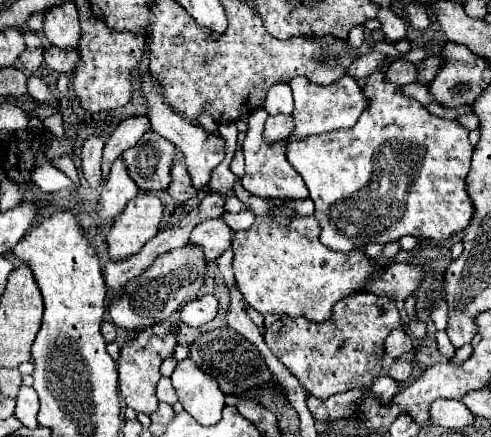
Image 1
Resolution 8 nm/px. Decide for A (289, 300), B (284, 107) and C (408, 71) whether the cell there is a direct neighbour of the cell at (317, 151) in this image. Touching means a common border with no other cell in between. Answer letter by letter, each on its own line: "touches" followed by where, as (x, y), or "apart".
A: touches (329, 246)
B: apart
C: touches (389, 80)

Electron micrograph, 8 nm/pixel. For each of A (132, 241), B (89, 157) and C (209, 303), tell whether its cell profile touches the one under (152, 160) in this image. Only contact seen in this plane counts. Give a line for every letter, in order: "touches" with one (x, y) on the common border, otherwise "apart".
A: touches (148, 192)
B: apart
C: apart

